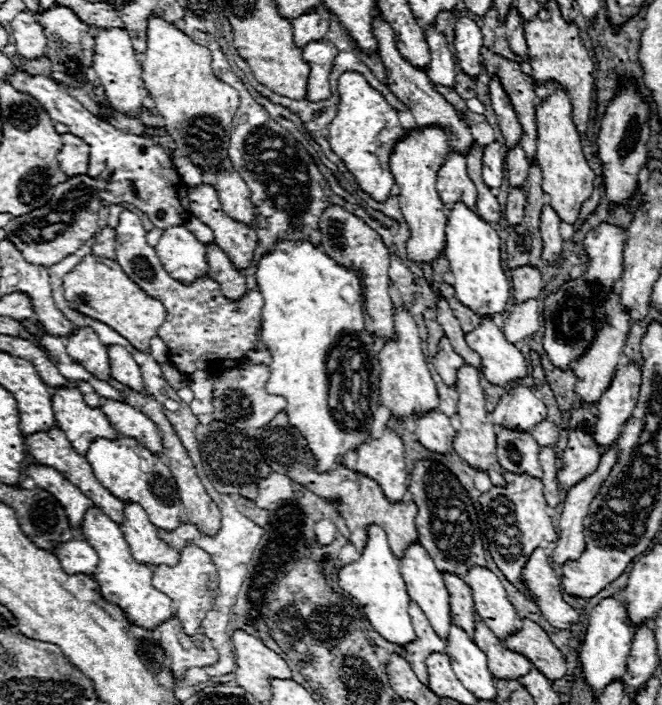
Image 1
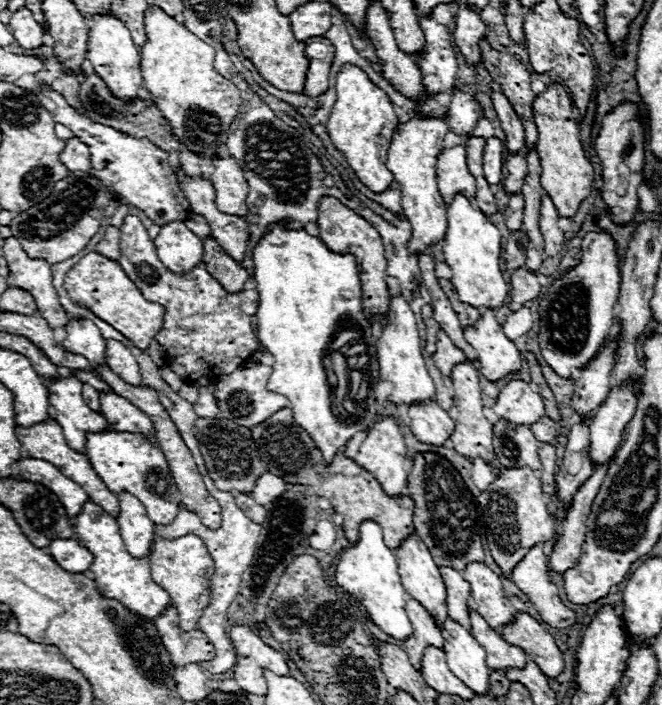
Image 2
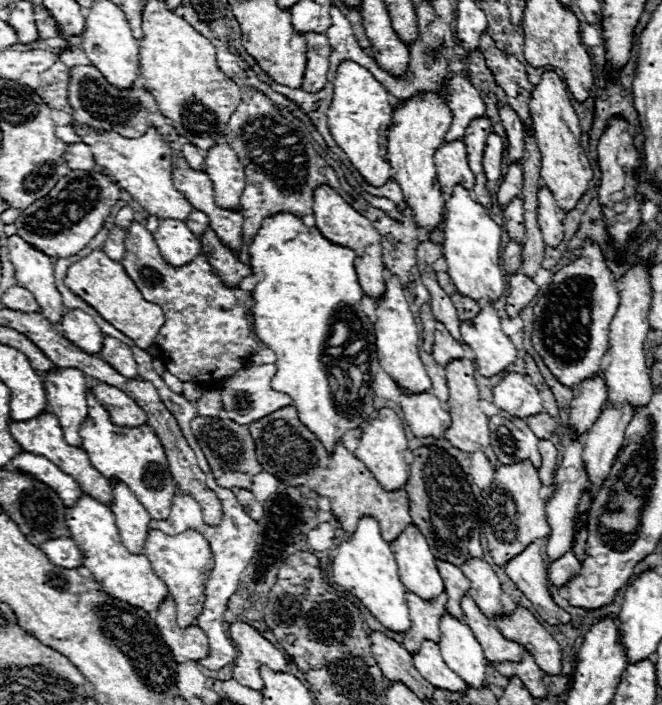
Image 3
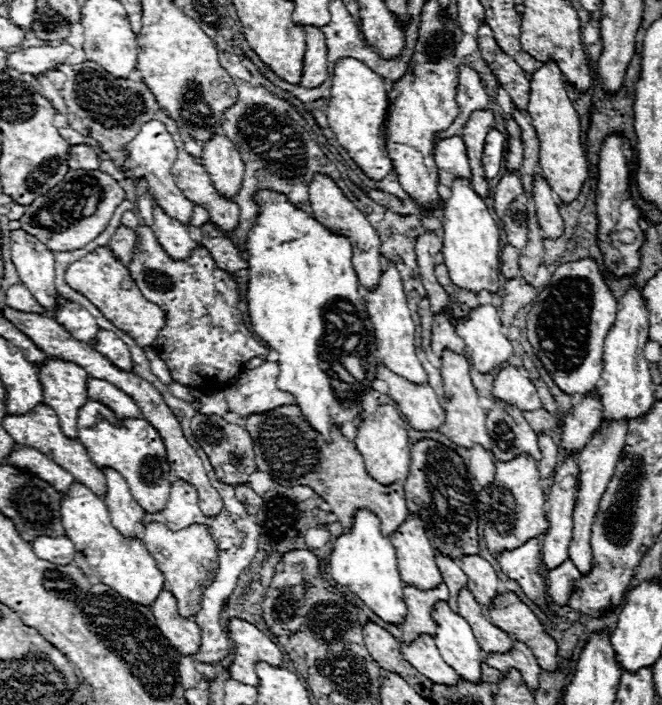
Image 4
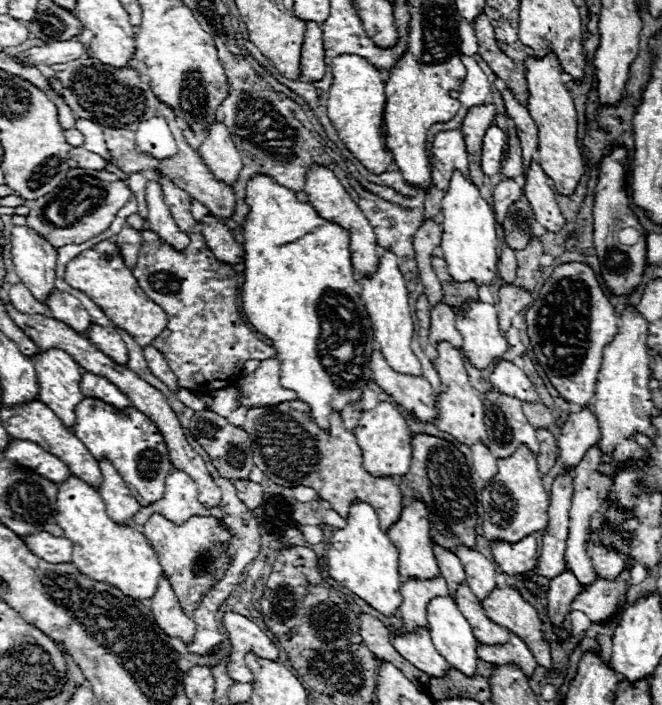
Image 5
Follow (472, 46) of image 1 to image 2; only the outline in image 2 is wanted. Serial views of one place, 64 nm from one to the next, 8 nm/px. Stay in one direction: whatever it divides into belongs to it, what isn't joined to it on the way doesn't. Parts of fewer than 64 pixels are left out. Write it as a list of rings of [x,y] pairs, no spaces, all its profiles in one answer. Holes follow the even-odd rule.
[[[460,6],[458,18],[456,18],[456,28],[454,28],[454,44],[458,52],[464,56],[466,64],[472,68],[478,68],[480,64],[480,40],[484,38],[484,22],[480,16],[468,8]]]

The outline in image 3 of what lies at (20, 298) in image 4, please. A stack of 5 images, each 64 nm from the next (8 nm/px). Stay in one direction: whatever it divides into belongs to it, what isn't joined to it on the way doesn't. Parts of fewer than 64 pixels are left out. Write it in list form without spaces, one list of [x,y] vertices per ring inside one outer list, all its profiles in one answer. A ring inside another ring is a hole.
[[[22,286],[8,288],[2,296],[2,306],[4,308],[14,308],[16,312],[40,312],[40,306],[36,304],[34,296]]]

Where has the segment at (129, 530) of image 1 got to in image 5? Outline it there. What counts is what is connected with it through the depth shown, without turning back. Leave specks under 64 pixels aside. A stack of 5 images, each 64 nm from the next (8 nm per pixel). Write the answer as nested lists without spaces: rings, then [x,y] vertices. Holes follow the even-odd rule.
[[[100,460],[100,470],[104,478],[100,486],[100,496],[110,512],[110,518],[118,520],[118,524],[132,524],[132,518],[140,510],[140,504],[130,494],[122,476],[108,460]]]

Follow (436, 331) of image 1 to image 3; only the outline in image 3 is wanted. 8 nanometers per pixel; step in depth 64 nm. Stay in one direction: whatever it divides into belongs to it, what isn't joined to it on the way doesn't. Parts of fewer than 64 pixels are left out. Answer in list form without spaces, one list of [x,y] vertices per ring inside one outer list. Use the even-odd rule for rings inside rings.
[[[420,312],[420,320],[422,320],[422,326],[424,326],[424,344],[422,348],[430,354],[432,352],[432,342],[434,342],[434,316],[432,312]]]

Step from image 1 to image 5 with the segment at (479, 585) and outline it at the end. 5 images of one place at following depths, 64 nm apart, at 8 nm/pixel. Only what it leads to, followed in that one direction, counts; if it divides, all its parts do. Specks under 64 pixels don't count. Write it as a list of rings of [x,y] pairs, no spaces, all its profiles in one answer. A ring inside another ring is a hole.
[[[460,546],[456,556],[466,568],[466,584],[470,584],[470,590],[478,596],[478,600],[486,598],[496,588],[494,564],[478,550],[470,550],[466,546]]]

